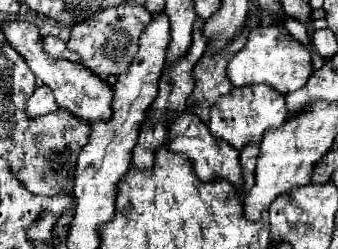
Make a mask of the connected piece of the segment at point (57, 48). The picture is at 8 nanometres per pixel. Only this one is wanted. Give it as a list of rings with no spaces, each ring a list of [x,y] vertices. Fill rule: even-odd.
[[[46,36],[46,38],[44,38],[44,44],[48,44],[46,50],[48,50],[52,56],[58,56],[58,58],[60,58],[60,56],[70,56],[72,62],[80,64],[78,56],[74,56],[74,52],[70,52],[70,50],[66,48],[66,44],[64,44],[60,38],[56,38],[56,36]]]

